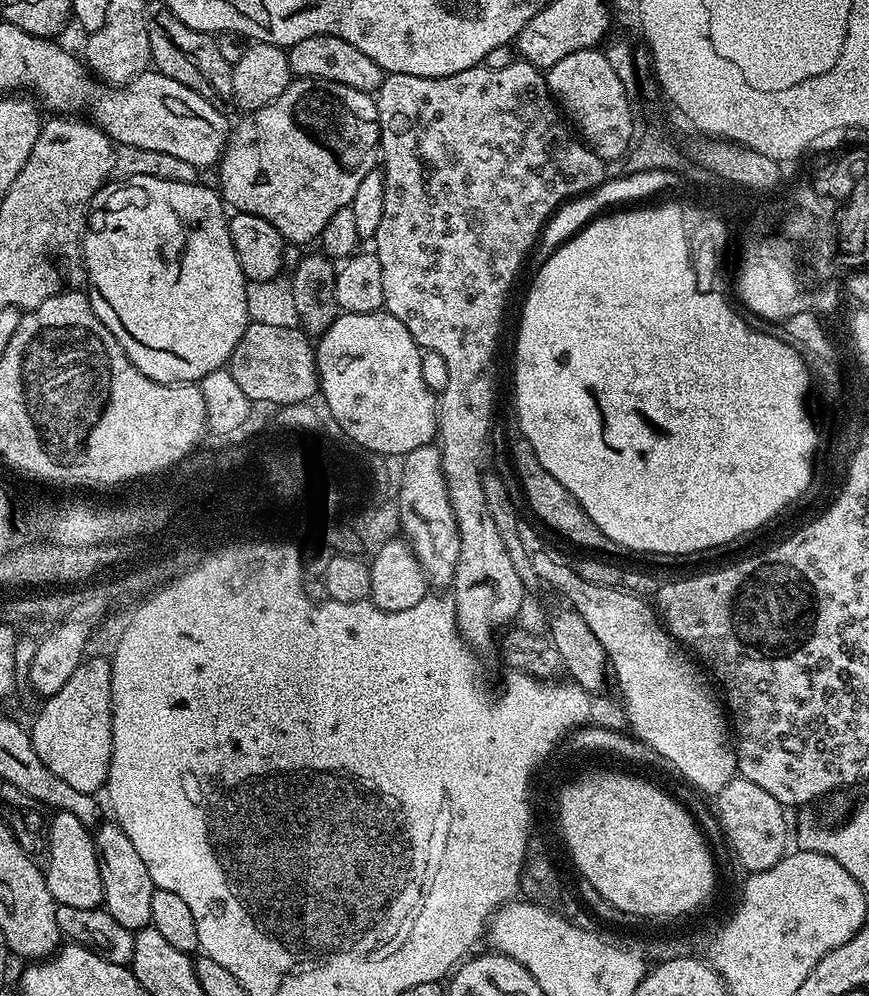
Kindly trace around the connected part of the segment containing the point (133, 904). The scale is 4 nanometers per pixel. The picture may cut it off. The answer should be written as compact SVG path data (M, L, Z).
M115 822L102 824L95 829L94 839L104 887L103 907L107 908L108 913L117 922L122 922L122 926L133 930L147 928L152 922L150 898L154 898L157 889L150 878L150 870L146 870L146 862L142 862L142 857L138 855L134 842L130 842L130 838L126 838L126 834L120 829L119 824Z

